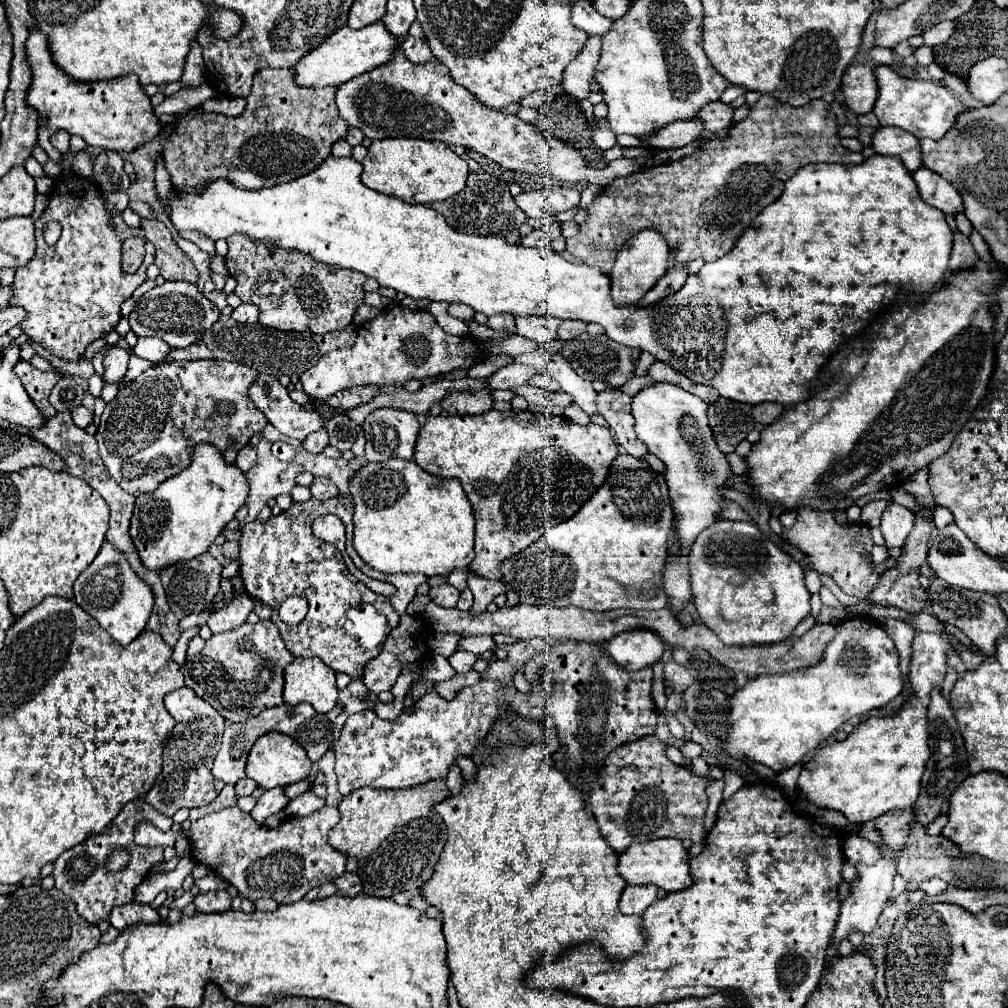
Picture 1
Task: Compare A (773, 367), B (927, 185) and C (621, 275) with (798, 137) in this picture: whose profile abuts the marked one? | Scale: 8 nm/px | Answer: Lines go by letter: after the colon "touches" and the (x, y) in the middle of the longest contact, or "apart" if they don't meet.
A: touches (779, 196)
B: apart
C: touches (637, 234)

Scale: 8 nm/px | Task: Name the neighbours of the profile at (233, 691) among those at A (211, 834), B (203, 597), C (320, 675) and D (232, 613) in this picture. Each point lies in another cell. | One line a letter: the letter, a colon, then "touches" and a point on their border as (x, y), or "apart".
A: apart
B: apart
C: touches (284, 680)
D: touches (230, 629)

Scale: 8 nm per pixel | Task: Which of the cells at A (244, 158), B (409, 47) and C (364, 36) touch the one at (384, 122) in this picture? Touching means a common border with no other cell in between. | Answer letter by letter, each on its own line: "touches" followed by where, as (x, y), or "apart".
A: touches (337, 109)
B: touches (409, 60)
C: touches (372, 69)

